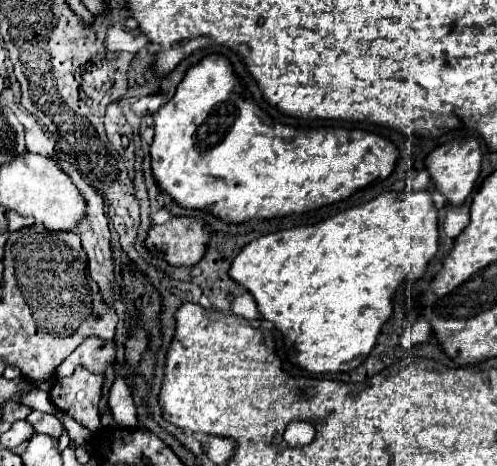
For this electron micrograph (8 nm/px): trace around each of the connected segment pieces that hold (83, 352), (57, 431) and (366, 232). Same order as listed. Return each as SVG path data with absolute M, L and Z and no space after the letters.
M88 338L82 342L56 370L58 376L70 376L76 366L84 366L94 374L104 374L110 364L116 360L116 350L112 342L100 342L98 338Z
M34 410L26 420L28 420L28 422L36 428L36 432L40 432L40 434L50 434L50 436L54 436L54 438L58 438L58 436L62 434L62 426L60 426L58 418L52 416L52 414L44 414L44 412L36 412L36 410Z
M420 190L420 192L384 192L378 198L366 202L362 206L348 208L348 210L344 210L344 212L340 212L336 216L330 216L330 218L318 222L318 224L296 226L296 228L290 228L290 230L278 230L278 232L272 232L272 234L266 234L266 236L260 236L256 240L252 240L236 256L236 260L234 260L232 268L230 268L230 276L238 284L242 284L248 292L252 292L262 318L274 322L274 326L284 334L286 344L296 346L296 352L298 352L296 364L300 368L304 368L308 372L316 372L316 374L320 374L320 372L350 372L356 366L360 366L362 360L372 352L372 348L376 344L376 338L382 332L382 326L386 324L386 320L394 312L392 298L394 298L396 290L400 290L406 282L416 284L424 276L428 262L438 252L438 238L440 238L440 234L438 234L438 210L436 210L432 194L428 190Z

